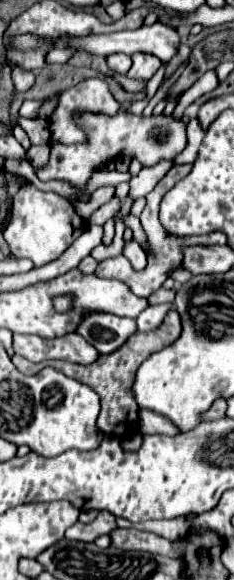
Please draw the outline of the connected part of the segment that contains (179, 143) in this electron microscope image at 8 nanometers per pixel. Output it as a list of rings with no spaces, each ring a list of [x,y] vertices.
[[[117,111],[115,115],[107,113],[73,113],[75,123],[85,131],[85,141],[79,145],[59,145],[59,141],[49,139],[49,161],[43,167],[35,167],[35,175],[41,181],[51,179],[63,179],[69,181],[75,187],[83,187],[85,181],[91,177],[95,169],[103,169],[111,161],[117,161],[121,157],[137,159],[143,167],[157,165],[163,159],[173,159],[179,155],[187,145],[185,129],[187,125],[183,119],[177,119],[175,115],[135,115],[129,111]]]

